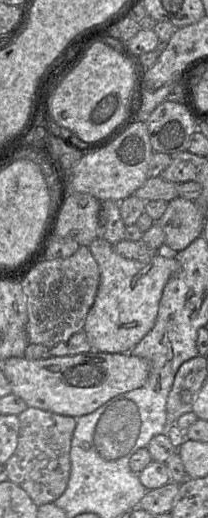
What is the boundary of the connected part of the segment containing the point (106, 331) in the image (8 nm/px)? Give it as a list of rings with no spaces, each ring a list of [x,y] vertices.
[[[102,237],[95,239],[88,247],[99,266],[100,282],[83,331],[92,347],[91,351],[129,353],[154,327],[163,289],[178,272],[180,264],[174,254],[167,251],[141,261],[125,258]]]

